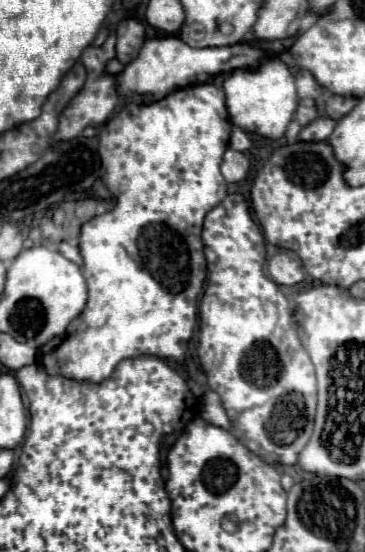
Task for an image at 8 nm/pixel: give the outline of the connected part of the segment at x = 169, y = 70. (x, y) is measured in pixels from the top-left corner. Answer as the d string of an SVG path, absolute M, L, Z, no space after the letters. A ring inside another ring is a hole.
M153 37L147 39L139 57L131 61L119 79L119 95L123 99L133 99L135 103L153 103L163 99L169 91L189 87L195 83L205 83L209 77L221 71L233 71L237 67L253 67L265 59L265 51L257 51L251 45L229 45L229 47L207 47L195 49L183 43L179 37Z

